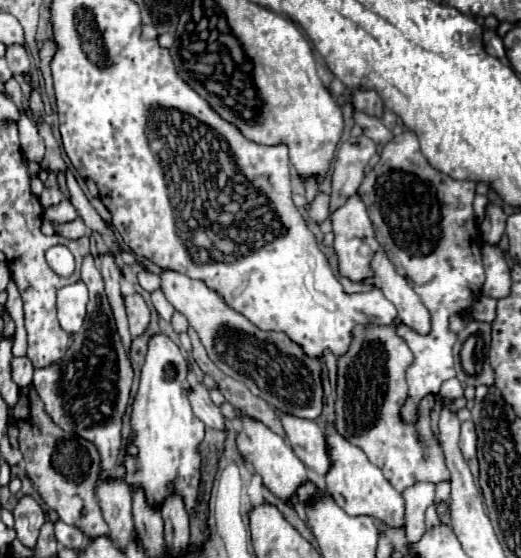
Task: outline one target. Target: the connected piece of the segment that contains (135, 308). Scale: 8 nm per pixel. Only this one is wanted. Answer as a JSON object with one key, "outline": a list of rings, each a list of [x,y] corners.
{"outline":[[[139,294],[125,296],[125,306],[131,308],[131,336],[137,338],[145,332],[149,324],[149,308]]]}

